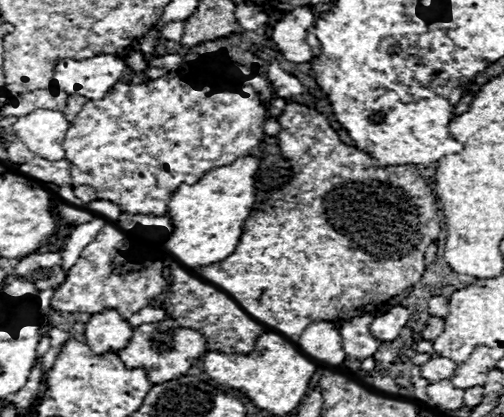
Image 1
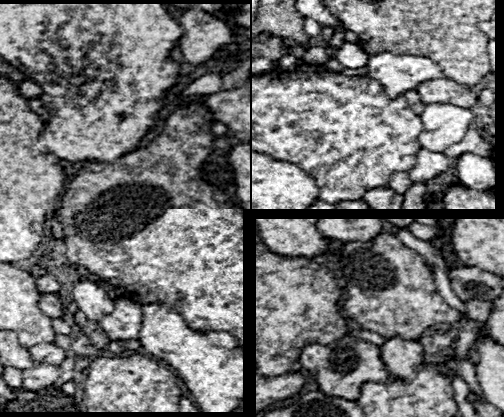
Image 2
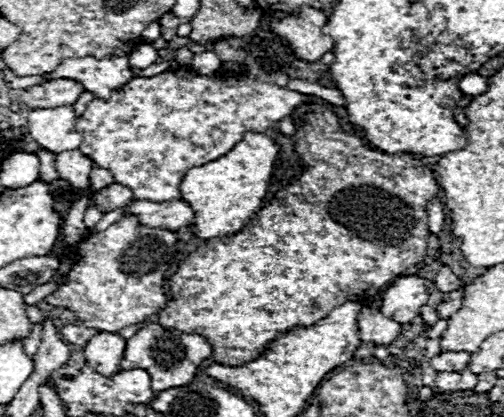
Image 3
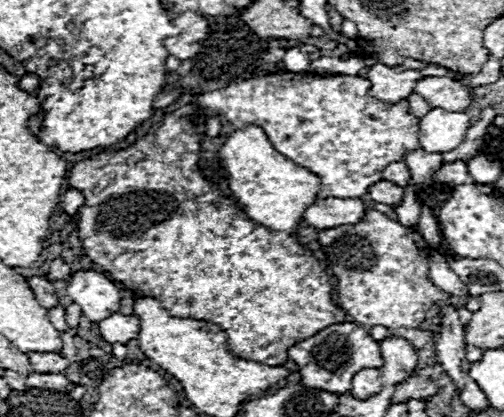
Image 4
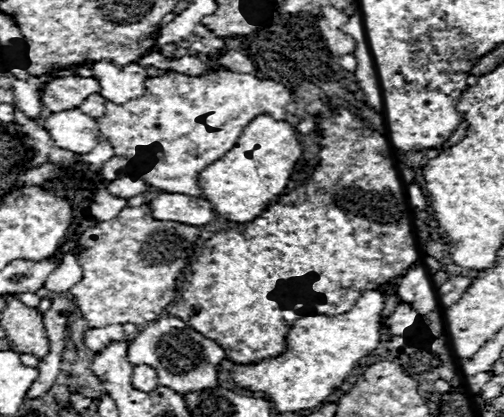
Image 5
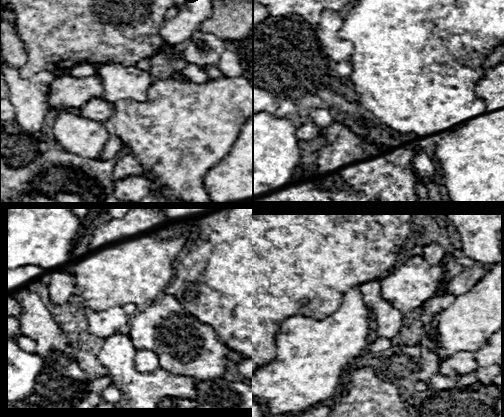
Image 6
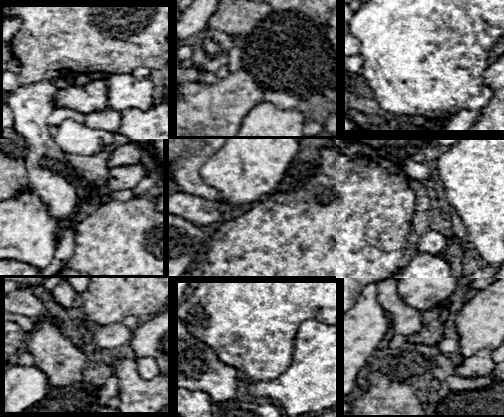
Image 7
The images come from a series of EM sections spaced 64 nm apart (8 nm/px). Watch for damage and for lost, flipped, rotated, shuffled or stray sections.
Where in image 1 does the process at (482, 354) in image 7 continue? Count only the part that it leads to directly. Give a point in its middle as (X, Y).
(437, 369)

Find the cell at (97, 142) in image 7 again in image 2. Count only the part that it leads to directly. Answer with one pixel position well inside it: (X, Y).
(444, 124)

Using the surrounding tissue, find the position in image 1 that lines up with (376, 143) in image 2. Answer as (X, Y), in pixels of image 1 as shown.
(112, 154)

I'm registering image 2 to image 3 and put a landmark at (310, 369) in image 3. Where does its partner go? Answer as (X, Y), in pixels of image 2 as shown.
(184, 363)

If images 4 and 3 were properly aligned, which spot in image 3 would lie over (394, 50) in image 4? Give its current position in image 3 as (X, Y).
(109, 50)

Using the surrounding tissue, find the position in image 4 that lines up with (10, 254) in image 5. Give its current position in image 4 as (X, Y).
(495, 255)

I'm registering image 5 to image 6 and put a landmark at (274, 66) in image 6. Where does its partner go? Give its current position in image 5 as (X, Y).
(280, 62)

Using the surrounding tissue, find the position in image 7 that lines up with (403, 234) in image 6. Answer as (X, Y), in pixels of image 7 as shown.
(409, 236)

